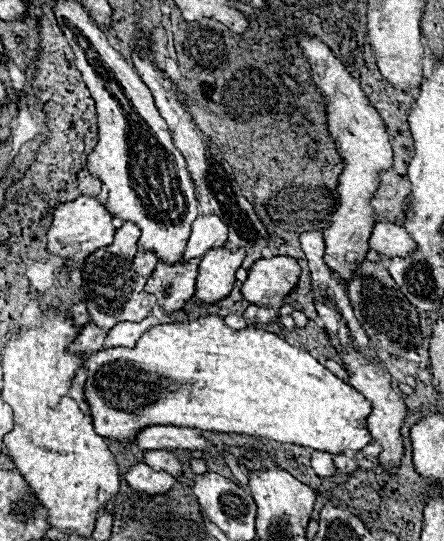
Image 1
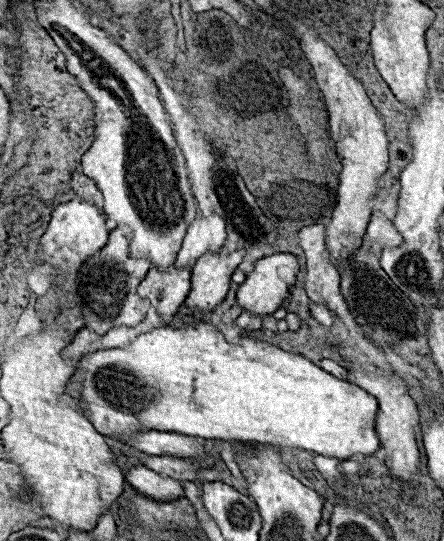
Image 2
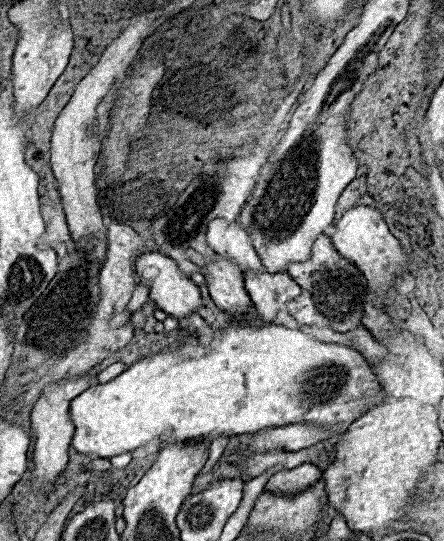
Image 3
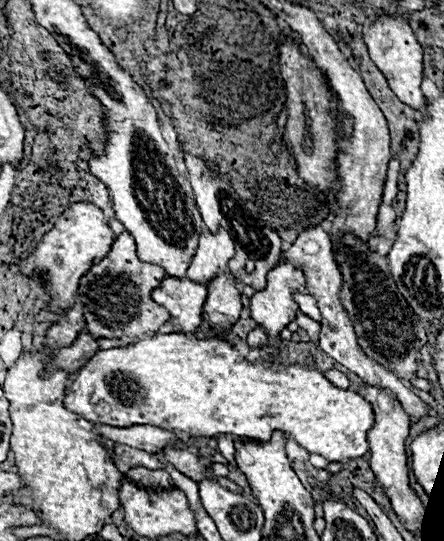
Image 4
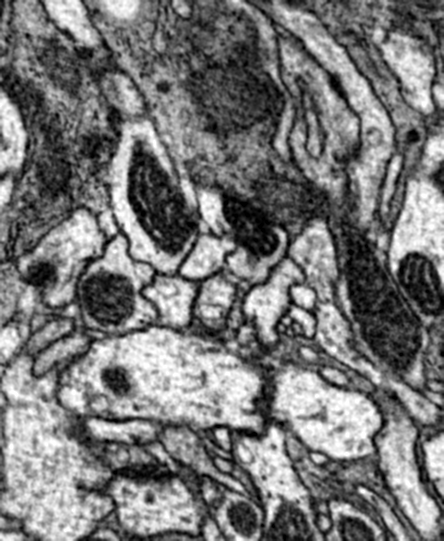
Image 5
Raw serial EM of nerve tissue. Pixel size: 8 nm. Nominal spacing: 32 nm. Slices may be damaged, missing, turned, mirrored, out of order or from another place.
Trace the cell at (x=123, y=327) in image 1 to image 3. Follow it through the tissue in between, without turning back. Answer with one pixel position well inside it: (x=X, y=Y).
(x=327, y=335)

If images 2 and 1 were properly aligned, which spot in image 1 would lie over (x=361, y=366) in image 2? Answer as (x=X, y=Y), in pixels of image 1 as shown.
(x=363, y=372)

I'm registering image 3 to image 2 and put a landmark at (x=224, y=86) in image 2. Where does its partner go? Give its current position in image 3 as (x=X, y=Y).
(x=225, y=91)

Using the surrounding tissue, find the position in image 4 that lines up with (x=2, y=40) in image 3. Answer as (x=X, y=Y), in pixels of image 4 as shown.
(x=429, y=28)

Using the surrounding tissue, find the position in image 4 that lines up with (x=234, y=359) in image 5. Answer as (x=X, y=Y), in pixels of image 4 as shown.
(x=242, y=367)

